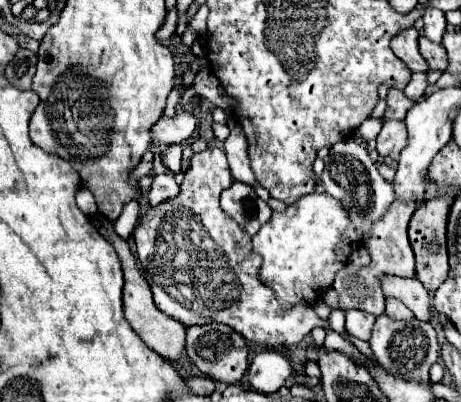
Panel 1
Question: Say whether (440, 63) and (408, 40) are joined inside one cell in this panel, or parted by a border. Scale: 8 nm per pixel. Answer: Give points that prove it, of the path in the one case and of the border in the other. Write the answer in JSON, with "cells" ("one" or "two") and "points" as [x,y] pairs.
{"cells":"two","points":[[421,35],[419,37],[419,51],[420,54],[422,54],[422,56],[426,59],[426,62],[429,66],[429,70]]}

